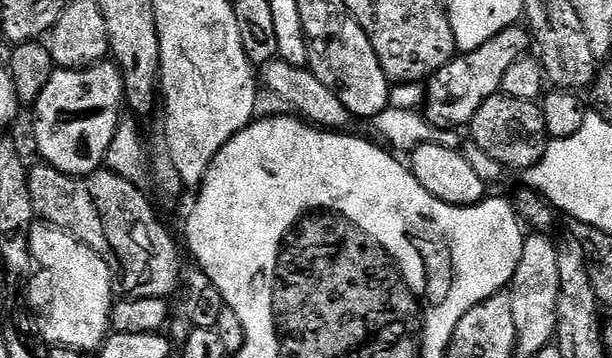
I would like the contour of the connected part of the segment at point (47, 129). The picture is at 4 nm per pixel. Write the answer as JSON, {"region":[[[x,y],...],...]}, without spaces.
{"region":[[[105,61],[94,67],[84,67],[81,71],[53,70],[46,89],[42,89],[42,97],[34,105],[36,120],[32,123],[32,135],[36,138],[36,151],[49,167],[58,169],[67,175],[93,175],[105,166],[110,149],[110,141],[114,141],[114,133],[122,122],[120,110],[125,110],[124,75],[115,62]]]}

